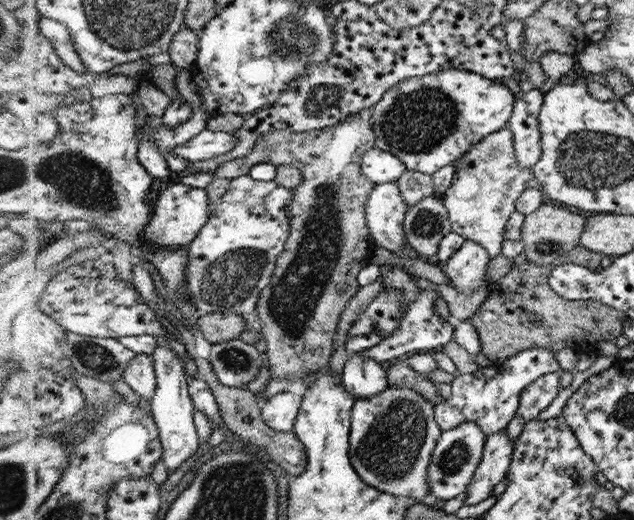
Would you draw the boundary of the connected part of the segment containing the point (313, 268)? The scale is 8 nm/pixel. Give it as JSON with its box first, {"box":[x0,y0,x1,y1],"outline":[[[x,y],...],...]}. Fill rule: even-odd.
{"box":[215,113,377,381],"outline":[[[358,113],[329,129],[302,134],[274,130],[272,134],[262,136],[257,141],[250,155],[226,162],[215,170],[215,176],[233,180],[250,174],[256,165],[273,163],[275,166],[292,165],[303,175],[302,183],[295,187],[292,201],[287,207],[290,216],[290,236],[281,257],[277,260],[273,282],[262,293],[257,310],[261,317],[263,343],[267,349],[274,380],[296,378],[298,381],[328,366],[332,355],[328,351],[334,345],[334,339],[328,335],[336,333],[340,313],[346,309],[348,301],[358,293],[361,285],[357,276],[370,263],[364,257],[368,249],[376,245],[370,237],[368,212],[365,210],[374,183],[361,171],[361,159],[368,150],[375,147],[376,139],[377,134],[373,130],[371,117],[362,117]],[[300,347],[322,353],[302,353]]]}

